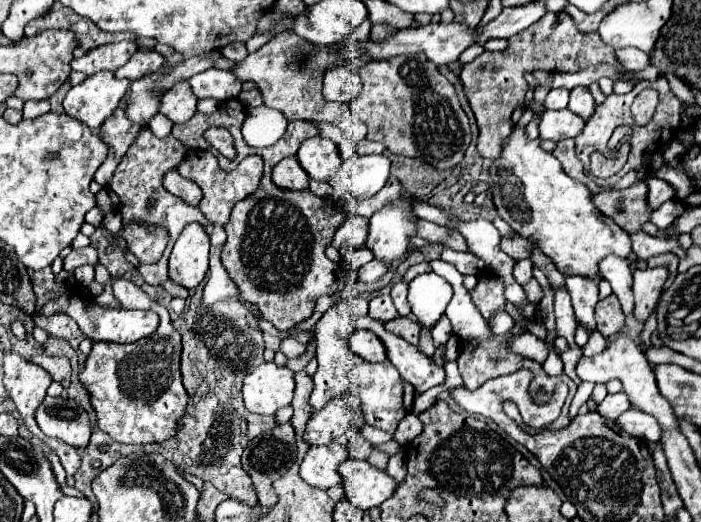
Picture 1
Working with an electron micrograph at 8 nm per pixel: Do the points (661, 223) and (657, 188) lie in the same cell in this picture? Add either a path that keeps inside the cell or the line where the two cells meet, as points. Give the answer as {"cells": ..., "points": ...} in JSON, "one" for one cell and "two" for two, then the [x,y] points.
{"cells":"two","points":[[653,210],[658,209],[664,202],[676,198]]}

